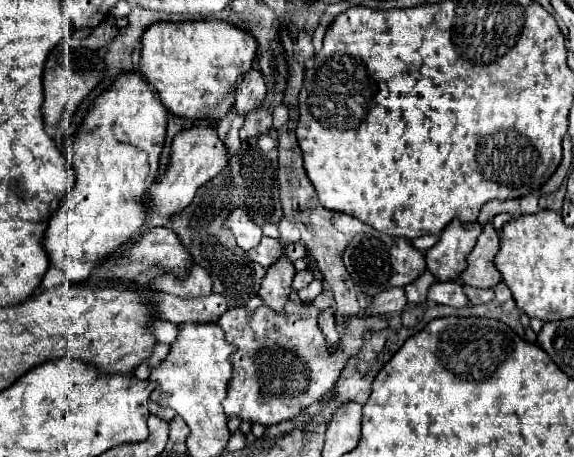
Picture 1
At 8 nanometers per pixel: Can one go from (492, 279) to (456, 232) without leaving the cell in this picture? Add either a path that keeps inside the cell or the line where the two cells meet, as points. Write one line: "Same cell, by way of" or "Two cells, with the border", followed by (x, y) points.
Two cells, with the border (460, 282), (461, 275), (467, 269), (467, 257), (473, 252), (482, 229)

